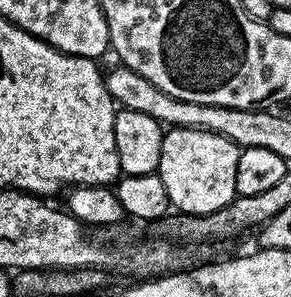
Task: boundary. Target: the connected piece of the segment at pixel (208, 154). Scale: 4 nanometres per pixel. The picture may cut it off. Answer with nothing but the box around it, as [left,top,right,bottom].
[156,127,241,215]

